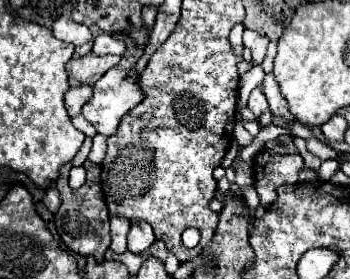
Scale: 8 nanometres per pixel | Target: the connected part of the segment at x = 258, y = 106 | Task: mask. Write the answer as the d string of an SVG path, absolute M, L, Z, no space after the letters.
M260 86L252 90L250 100L248 100L248 108L250 108L258 118L260 118L264 112L268 112L268 110L270 110L270 108L268 108L268 100L266 100L266 98L264 98L264 94L260 92Z

